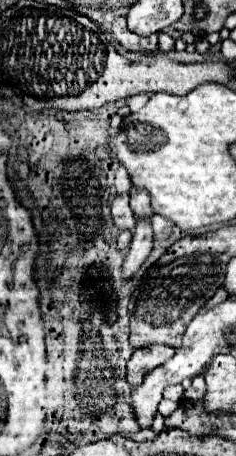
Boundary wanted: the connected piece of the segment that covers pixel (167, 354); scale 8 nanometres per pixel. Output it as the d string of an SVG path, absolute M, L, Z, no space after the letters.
M152 344L152 346L138 348L128 362L128 382L134 388L140 386L144 380L144 374L148 370L154 370L156 366L164 364L166 360L170 360L174 356L174 352L176 352L176 348L166 346L166 344Z

